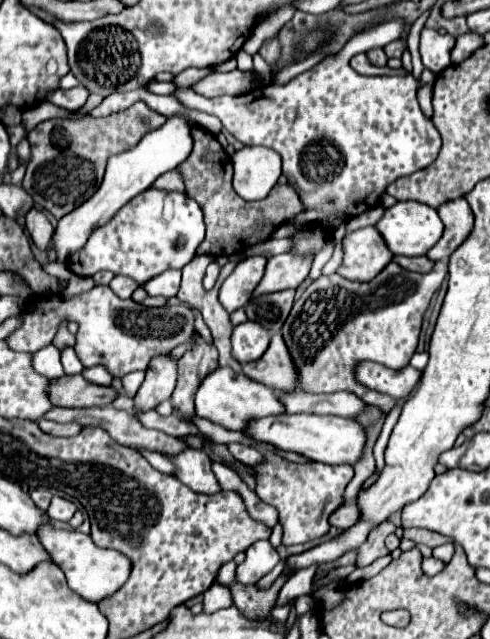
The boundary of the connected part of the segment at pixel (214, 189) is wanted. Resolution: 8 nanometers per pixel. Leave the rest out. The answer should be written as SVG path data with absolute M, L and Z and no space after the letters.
M191 126L191 136L193 136L193 152L183 164L179 164L177 170L185 182L185 194L193 198L205 214L207 236L201 248L205 246L207 248L199 250L199 254L227 256L233 252L243 252L249 246L267 240L279 224L283 224L285 220L305 210L299 200L299 194L289 184L283 184L283 186L277 184L265 200L245 202L231 186L231 174L233 174L231 162L223 146L217 142L217 138L201 126Z

